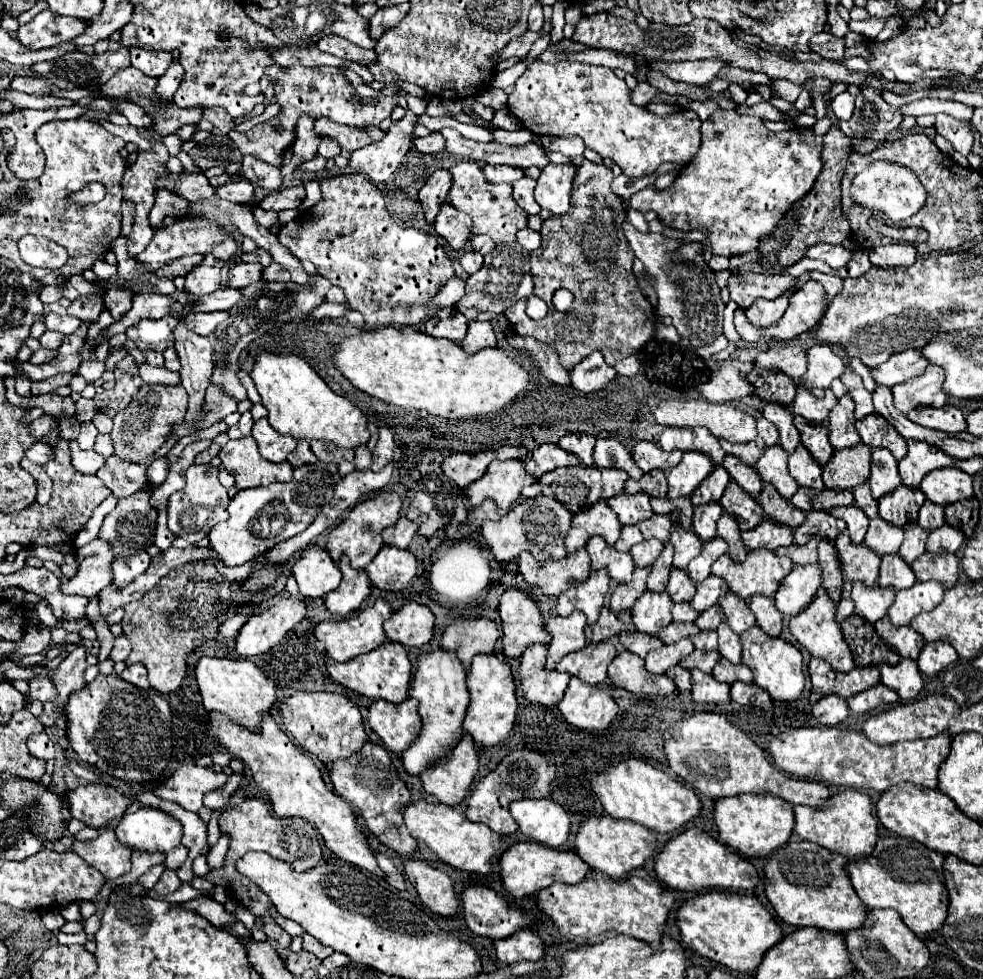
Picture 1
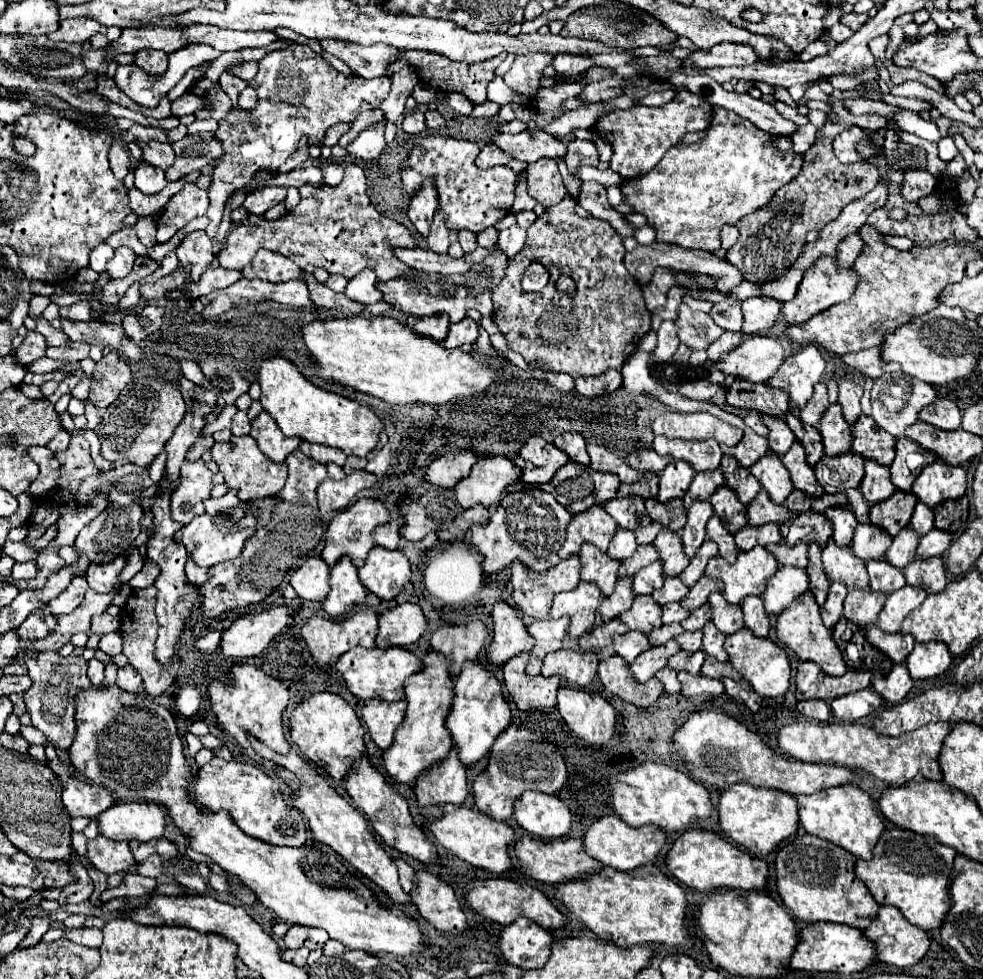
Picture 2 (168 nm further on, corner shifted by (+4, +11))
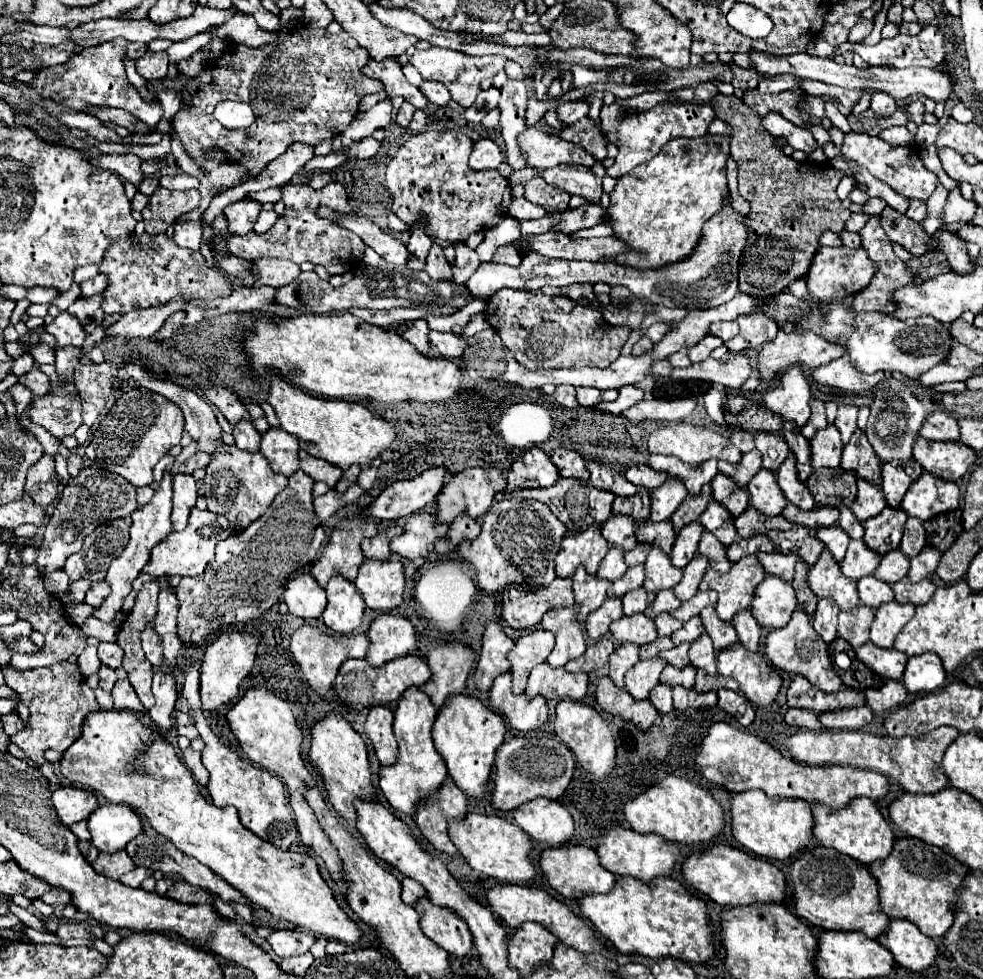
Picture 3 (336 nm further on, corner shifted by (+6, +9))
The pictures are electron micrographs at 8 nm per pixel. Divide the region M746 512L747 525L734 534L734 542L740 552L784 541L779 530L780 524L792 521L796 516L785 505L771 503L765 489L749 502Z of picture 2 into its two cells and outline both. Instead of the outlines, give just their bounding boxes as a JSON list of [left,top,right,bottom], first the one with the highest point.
[[747,490,796,527],[734,523,784,552]]

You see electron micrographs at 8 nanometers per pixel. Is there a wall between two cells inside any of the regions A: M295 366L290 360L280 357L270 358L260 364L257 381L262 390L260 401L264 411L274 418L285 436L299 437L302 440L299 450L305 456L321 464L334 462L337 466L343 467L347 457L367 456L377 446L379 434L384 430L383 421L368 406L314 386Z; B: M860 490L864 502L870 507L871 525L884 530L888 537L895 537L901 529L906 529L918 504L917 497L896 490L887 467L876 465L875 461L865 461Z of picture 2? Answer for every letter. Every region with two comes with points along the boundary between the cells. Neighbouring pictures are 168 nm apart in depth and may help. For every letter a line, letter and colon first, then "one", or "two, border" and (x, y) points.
A: two, border (302, 441), (306, 440), (315, 444), (328, 445), (331, 448), (340, 449), (347, 456)
B: two, border (896, 491), (885, 501), (869, 506)

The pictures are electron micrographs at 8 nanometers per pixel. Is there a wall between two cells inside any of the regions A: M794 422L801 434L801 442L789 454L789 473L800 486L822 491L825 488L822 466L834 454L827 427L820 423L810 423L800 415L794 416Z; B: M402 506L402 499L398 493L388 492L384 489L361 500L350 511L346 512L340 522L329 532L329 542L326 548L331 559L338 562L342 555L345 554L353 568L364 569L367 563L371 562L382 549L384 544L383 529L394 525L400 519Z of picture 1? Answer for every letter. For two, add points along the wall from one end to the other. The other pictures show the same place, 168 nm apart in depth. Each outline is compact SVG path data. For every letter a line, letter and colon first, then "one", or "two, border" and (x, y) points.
A: two, border (801, 442), (808, 452), (822, 465)
B: one

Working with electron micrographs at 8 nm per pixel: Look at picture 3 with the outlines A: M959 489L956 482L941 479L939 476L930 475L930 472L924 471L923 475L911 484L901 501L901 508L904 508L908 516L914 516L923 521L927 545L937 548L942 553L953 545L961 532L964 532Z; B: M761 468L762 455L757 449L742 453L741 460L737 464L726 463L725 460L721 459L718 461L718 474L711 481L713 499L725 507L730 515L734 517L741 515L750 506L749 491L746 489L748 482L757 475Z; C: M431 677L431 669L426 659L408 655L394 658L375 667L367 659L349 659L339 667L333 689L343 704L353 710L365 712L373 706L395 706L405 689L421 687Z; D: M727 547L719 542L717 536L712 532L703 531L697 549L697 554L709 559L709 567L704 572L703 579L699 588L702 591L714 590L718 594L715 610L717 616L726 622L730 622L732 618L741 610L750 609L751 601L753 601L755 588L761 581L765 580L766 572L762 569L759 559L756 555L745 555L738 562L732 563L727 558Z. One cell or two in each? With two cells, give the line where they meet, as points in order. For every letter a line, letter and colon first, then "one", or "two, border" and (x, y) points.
A: two, border (960, 508), (933, 515), (924, 523)
B: two, border (718, 472), (725, 473), (740, 487), (745, 488)
C: one
D: two, border (732, 563), (725, 572), (709, 567)

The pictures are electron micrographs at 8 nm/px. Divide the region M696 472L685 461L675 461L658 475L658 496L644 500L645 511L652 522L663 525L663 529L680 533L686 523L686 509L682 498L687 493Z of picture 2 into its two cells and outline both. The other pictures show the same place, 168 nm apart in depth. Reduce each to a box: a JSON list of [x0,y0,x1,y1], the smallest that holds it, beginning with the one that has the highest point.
[[657,459,696,503],[644,499,686,533]]

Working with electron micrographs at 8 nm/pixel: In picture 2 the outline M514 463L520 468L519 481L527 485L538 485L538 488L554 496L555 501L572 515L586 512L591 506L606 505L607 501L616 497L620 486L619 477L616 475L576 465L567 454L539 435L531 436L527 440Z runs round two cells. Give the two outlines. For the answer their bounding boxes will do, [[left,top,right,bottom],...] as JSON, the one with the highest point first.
[[514,435,570,485],[538,461,619,515]]

